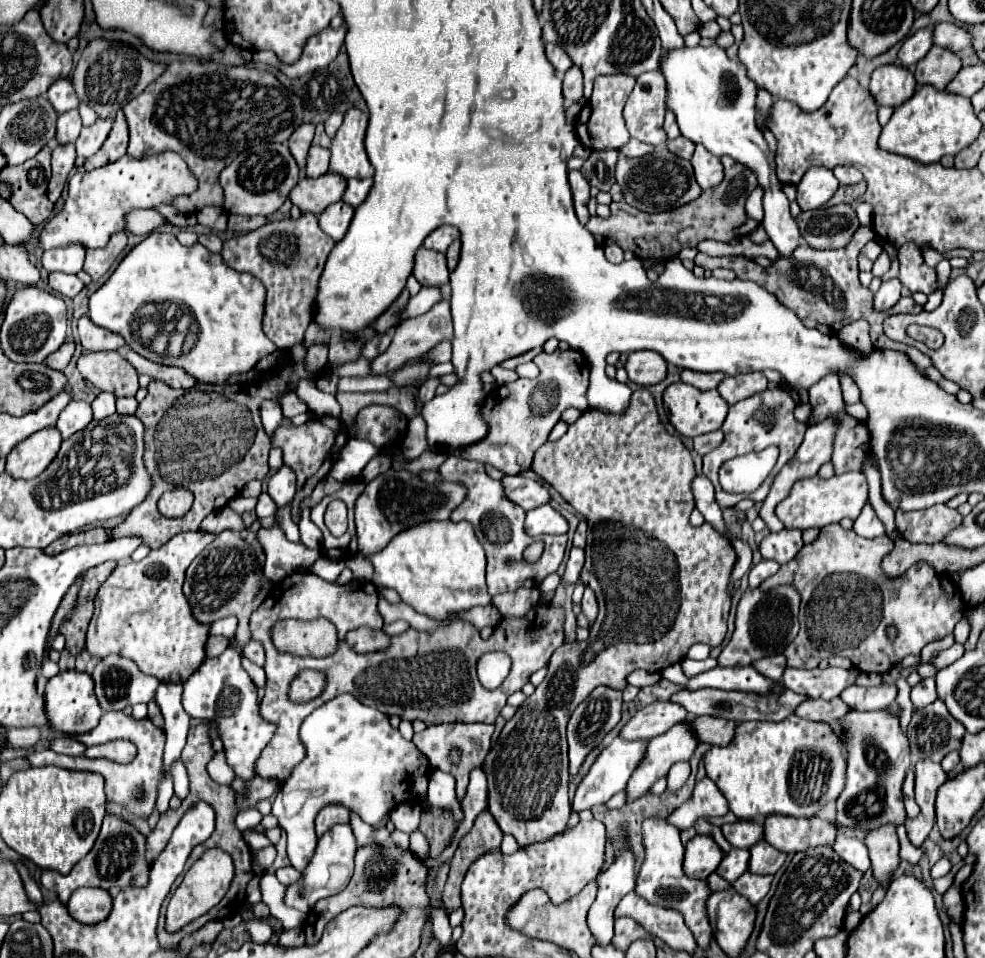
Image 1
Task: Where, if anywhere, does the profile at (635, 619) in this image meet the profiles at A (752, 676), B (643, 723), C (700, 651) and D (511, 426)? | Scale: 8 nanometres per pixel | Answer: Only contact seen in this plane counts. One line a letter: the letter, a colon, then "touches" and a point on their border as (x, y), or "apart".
A: touches (668, 665)
B: apart
C: touches (697, 642)
D: touches (535, 453)

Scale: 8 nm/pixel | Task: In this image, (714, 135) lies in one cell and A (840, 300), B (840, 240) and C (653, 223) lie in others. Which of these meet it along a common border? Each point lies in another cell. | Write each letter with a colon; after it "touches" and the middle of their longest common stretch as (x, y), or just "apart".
A: touches (792, 251)
B: touches (799, 230)
C: touches (742, 165)

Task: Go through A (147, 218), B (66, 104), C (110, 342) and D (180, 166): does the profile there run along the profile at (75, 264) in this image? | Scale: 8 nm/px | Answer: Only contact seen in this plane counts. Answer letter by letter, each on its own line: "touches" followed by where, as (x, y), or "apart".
A: apart
B: apart
C: apart
D: touches (67, 244)

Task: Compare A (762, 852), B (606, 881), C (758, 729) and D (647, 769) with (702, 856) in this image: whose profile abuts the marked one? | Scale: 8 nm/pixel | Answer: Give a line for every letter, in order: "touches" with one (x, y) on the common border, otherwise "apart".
A: apart
B: apart
C: apart
D: apart

